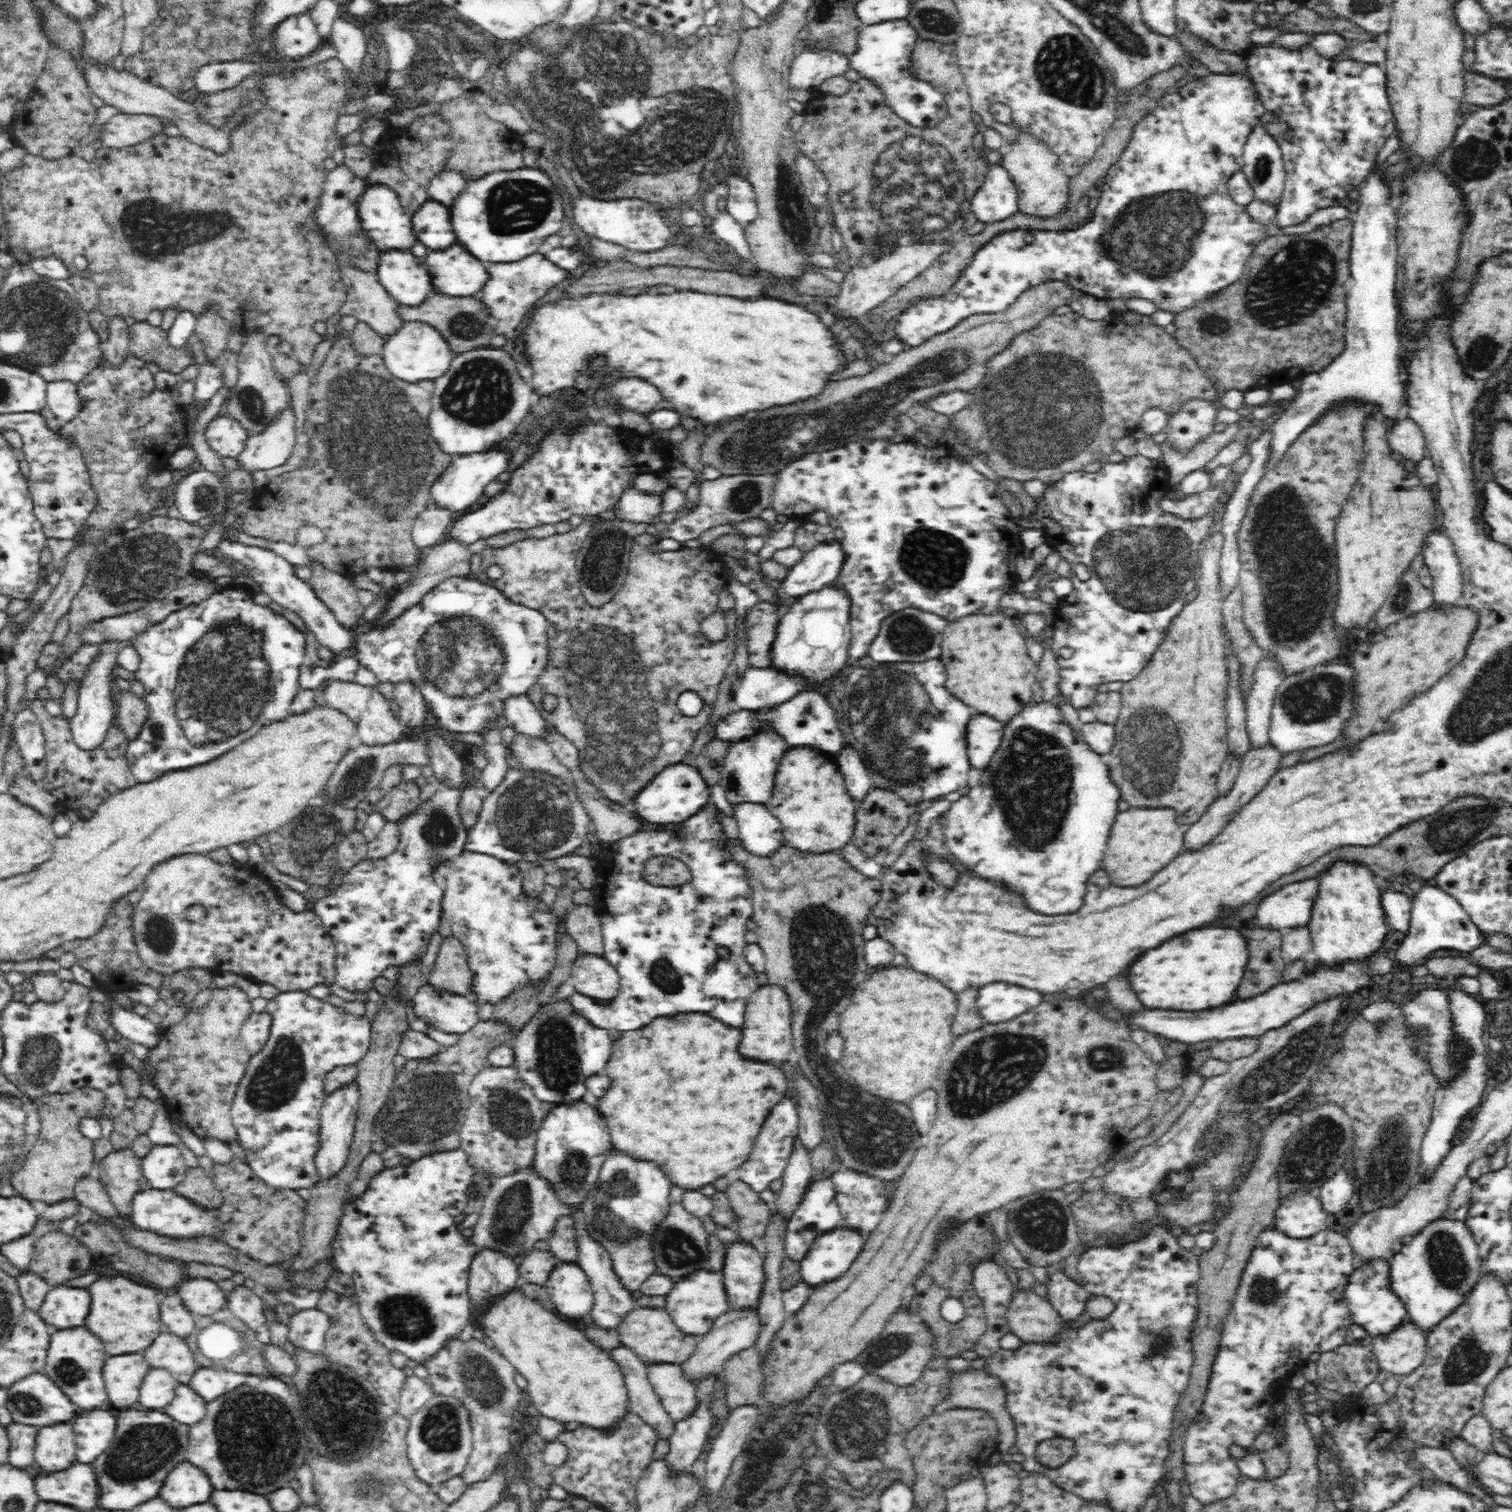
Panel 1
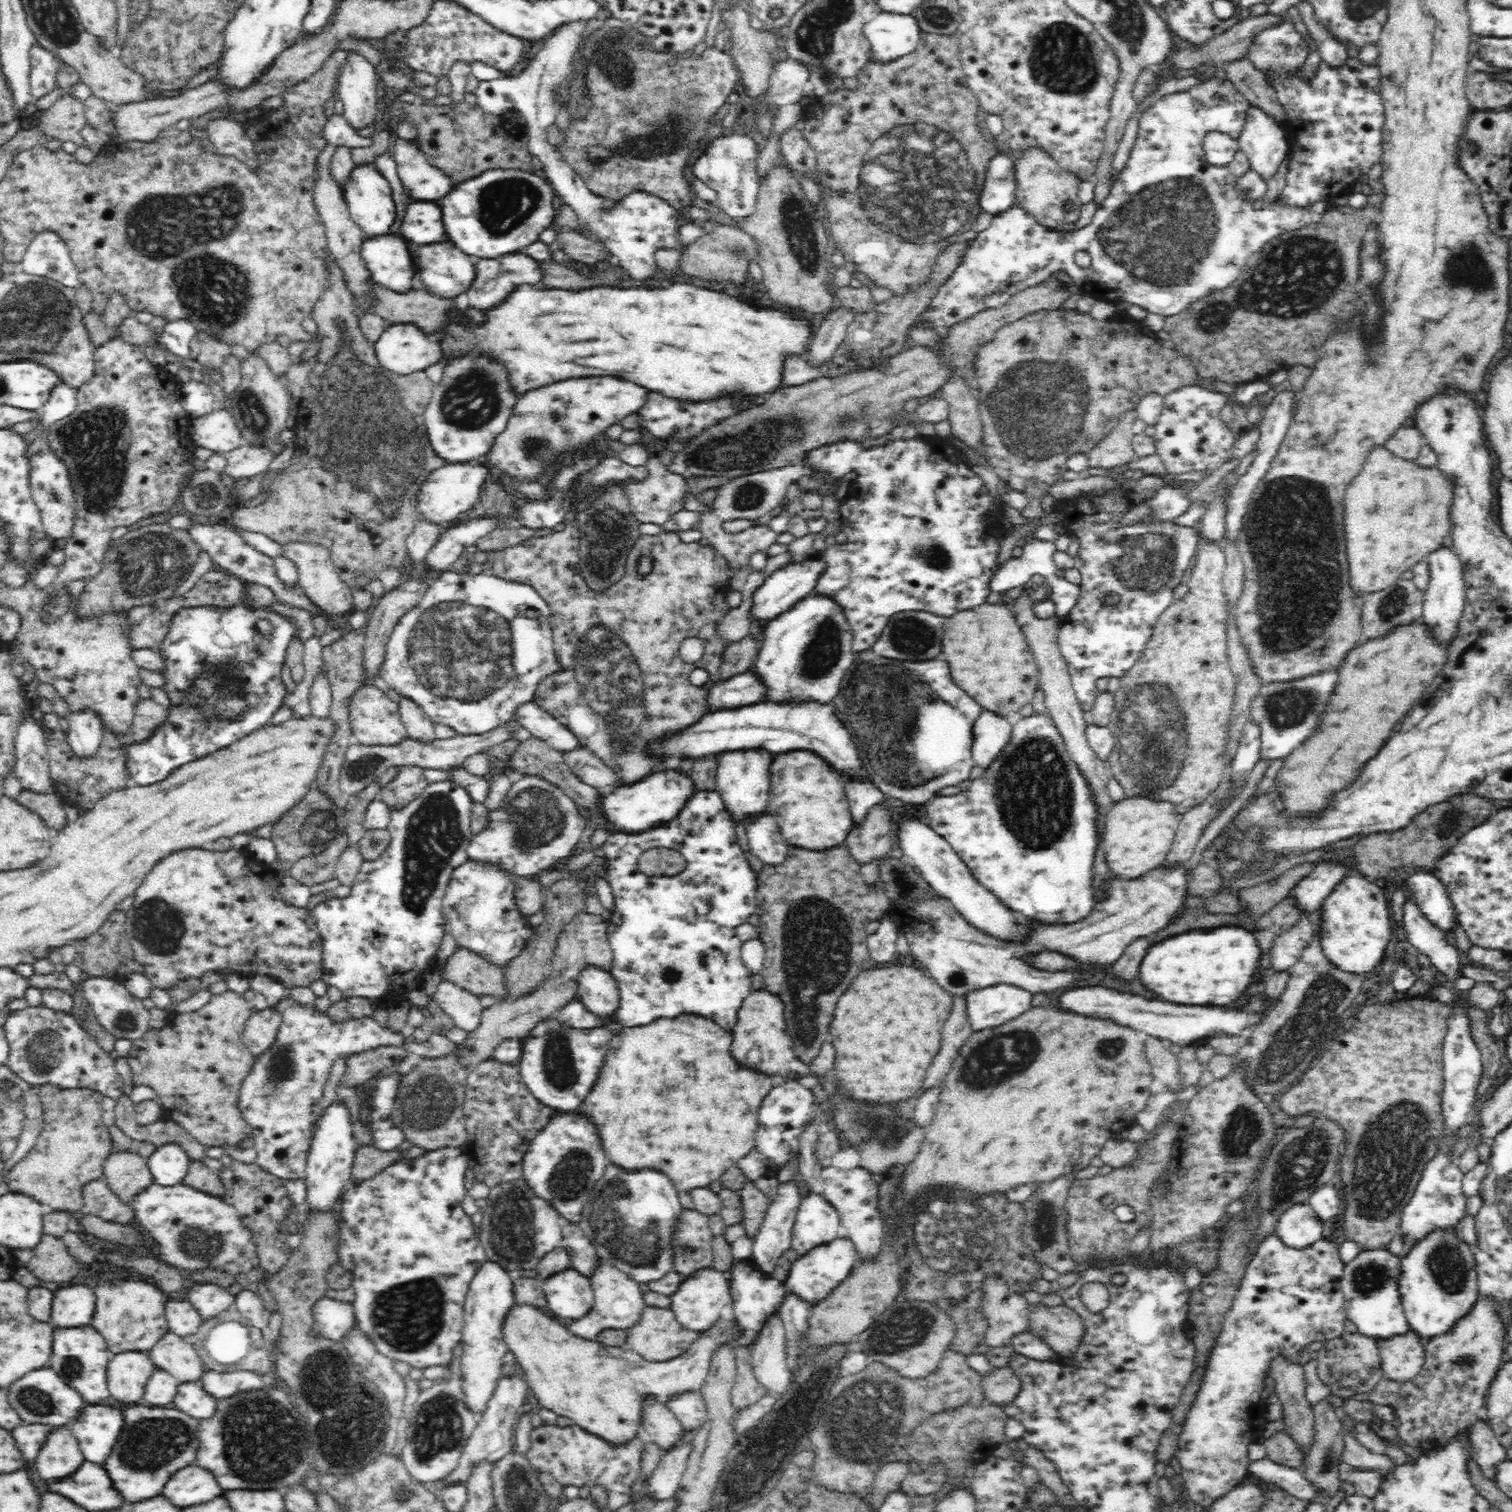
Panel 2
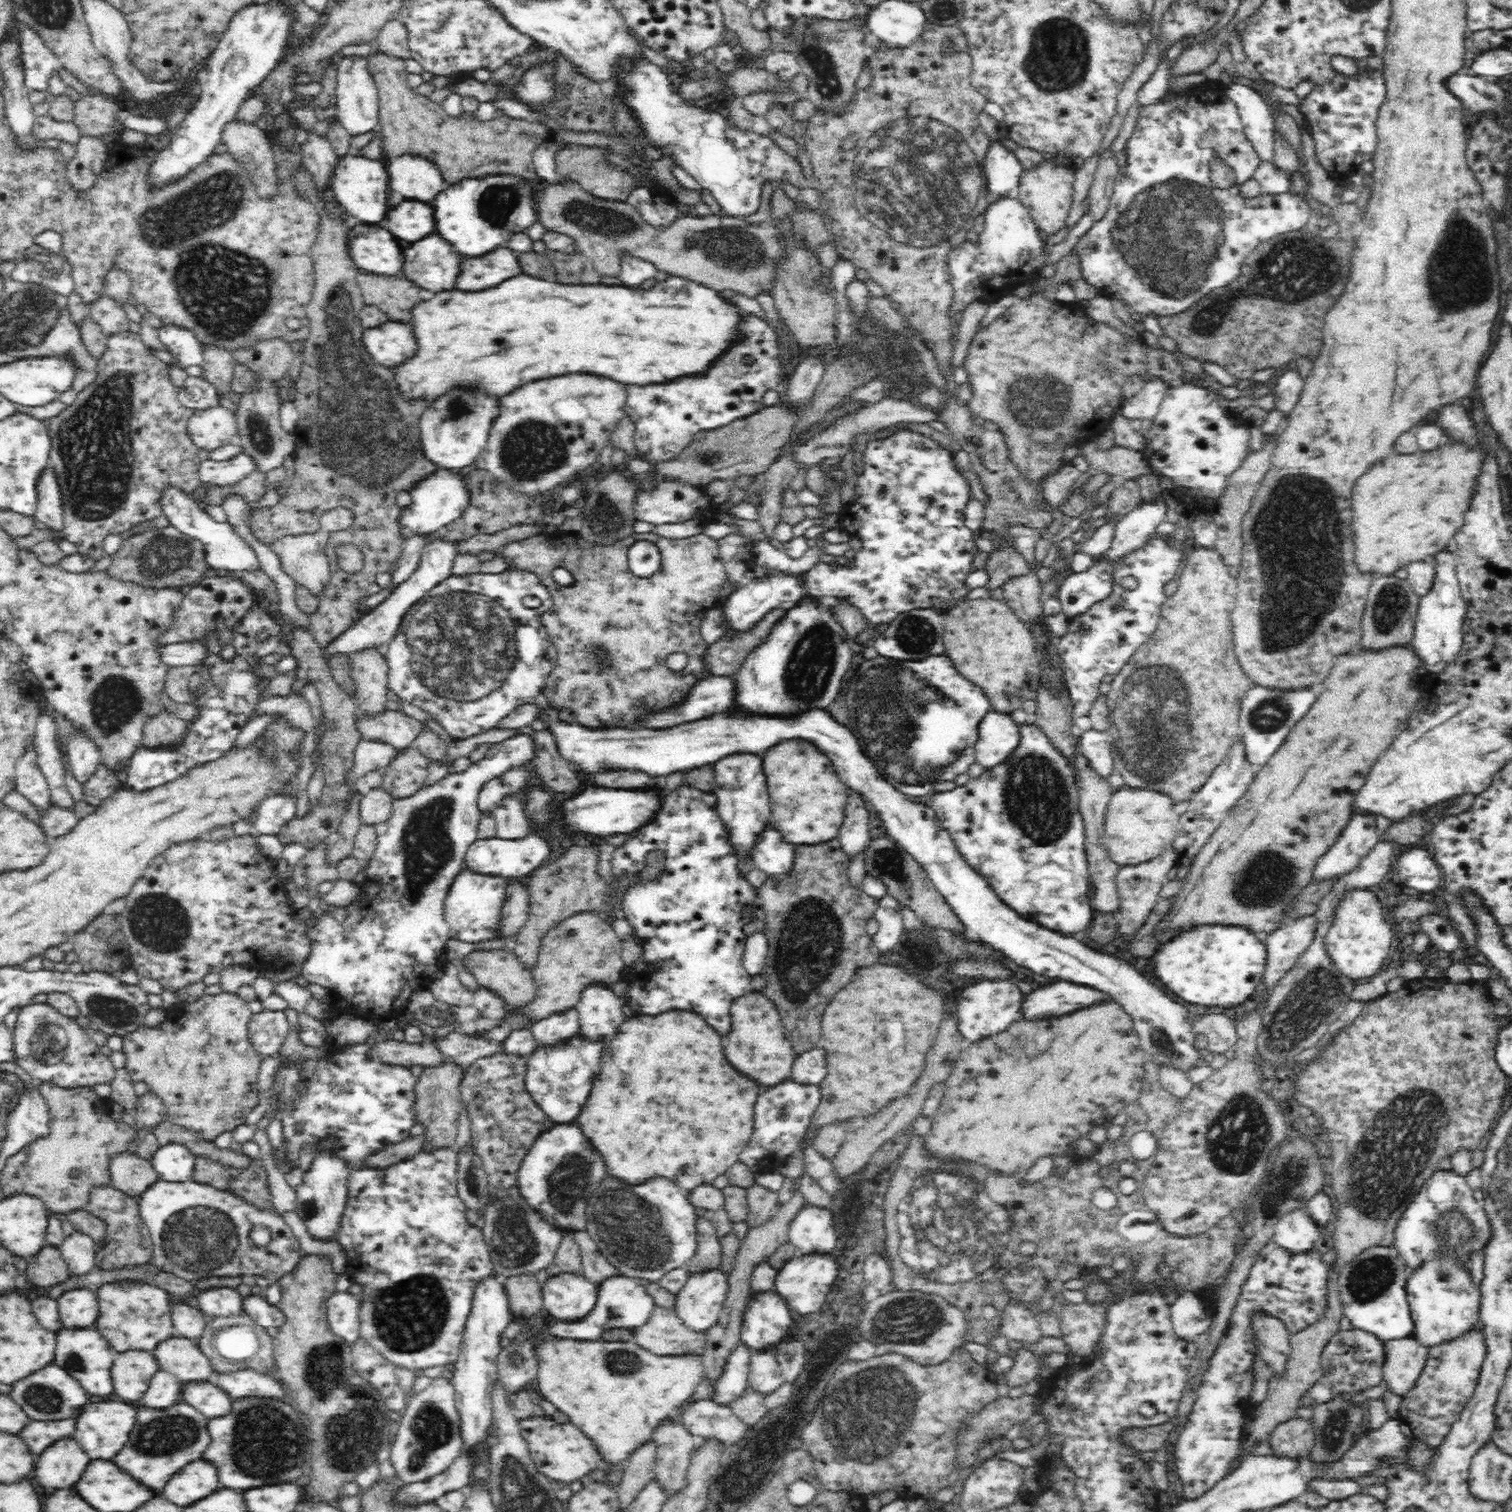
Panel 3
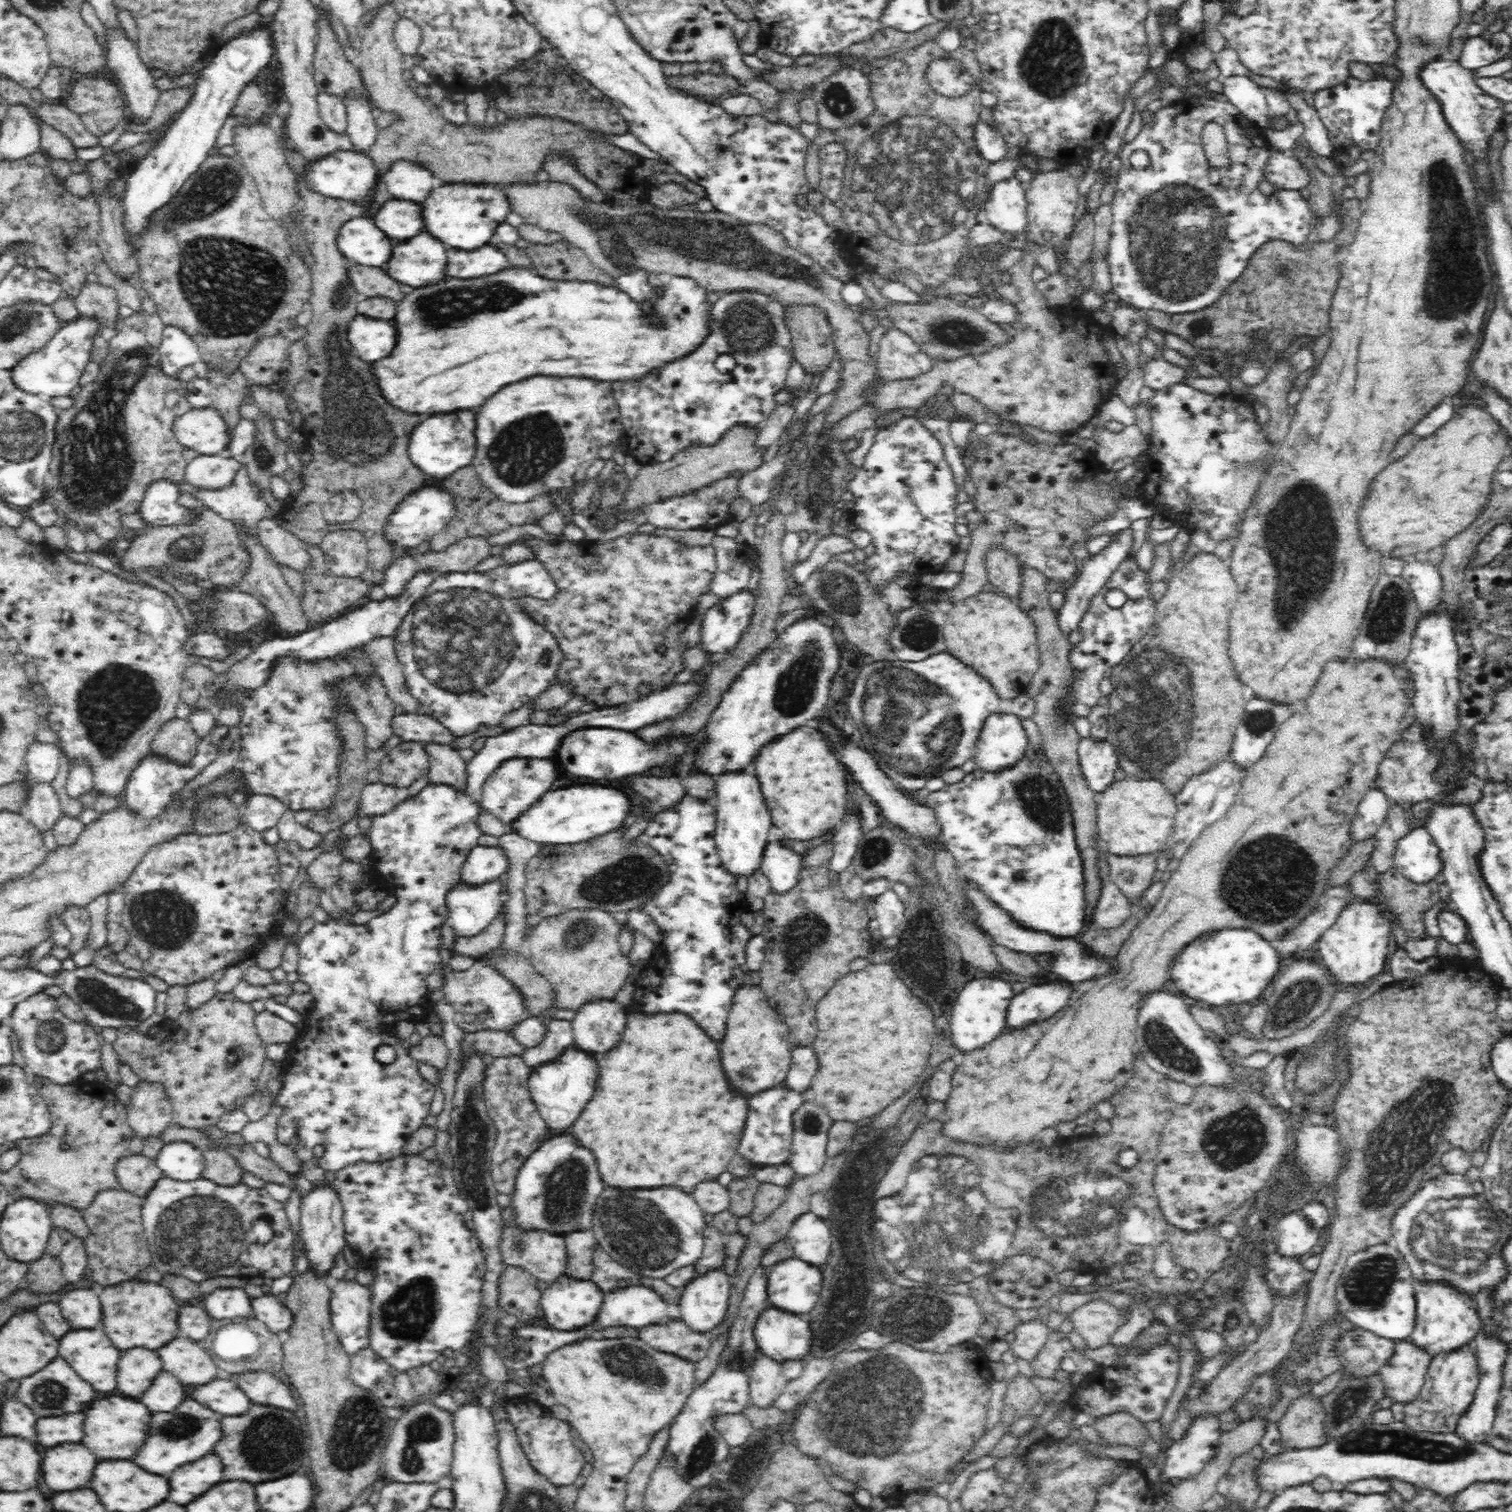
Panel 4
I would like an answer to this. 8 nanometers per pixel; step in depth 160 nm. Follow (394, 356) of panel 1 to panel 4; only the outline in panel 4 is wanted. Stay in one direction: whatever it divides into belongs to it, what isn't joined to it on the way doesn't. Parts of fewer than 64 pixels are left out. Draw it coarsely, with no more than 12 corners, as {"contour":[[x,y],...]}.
{"contour":[[356,314],[346,341],[367,364],[394,346],[390,321]]}

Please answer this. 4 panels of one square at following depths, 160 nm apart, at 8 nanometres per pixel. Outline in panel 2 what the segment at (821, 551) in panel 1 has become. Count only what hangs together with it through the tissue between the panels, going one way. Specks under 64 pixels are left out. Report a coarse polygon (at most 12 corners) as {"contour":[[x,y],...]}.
{"contour":[[824,562],[788,563],[754,592],[750,620],[771,621],[812,594]]}

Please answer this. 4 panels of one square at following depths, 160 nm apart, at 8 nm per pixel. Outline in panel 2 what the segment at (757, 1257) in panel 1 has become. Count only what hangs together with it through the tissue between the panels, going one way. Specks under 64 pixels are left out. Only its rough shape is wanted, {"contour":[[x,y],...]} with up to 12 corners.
{"contour":[[750,1259],[734,1264],[734,1342],[752,1348],[788,1291]]}

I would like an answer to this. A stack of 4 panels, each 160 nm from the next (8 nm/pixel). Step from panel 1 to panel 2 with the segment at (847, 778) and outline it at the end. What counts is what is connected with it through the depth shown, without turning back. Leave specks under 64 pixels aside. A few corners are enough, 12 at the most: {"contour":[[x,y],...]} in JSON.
{"contour":[[846,782],[854,830],[884,802],[885,794],[874,784]]}

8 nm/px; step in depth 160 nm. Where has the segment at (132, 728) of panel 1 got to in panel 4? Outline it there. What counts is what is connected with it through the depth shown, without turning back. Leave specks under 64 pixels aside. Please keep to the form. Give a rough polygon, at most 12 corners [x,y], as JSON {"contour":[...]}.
{"contour":[[172,719],[151,747],[185,767],[200,741],[189,720]]}

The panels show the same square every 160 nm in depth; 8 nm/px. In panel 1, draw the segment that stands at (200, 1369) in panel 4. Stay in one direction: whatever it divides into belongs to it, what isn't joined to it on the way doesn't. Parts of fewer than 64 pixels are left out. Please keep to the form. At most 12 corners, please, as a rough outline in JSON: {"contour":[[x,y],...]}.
{"contour":[[160,1334],[143,1351],[151,1367],[182,1384],[195,1375],[196,1356],[186,1340]]}

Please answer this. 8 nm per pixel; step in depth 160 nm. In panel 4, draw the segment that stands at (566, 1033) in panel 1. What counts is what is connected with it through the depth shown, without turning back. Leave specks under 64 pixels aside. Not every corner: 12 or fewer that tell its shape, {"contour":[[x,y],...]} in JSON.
{"contour":[[567,1048],[534,1069],[530,1100],[568,1130],[596,1090],[596,1062]]}

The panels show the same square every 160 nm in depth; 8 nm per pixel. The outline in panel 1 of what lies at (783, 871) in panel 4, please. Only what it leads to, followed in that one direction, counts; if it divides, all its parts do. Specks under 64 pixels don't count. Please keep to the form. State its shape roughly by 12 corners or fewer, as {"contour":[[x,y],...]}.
{"contour":[[764,805],[735,806],[743,848],[770,858],[787,845]]}

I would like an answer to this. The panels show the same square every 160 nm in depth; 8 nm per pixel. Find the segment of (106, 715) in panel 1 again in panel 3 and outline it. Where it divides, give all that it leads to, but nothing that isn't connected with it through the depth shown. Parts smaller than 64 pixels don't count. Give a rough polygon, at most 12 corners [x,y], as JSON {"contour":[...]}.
{"contour":[[72,734],[69,765],[84,786],[100,763],[90,739]]}

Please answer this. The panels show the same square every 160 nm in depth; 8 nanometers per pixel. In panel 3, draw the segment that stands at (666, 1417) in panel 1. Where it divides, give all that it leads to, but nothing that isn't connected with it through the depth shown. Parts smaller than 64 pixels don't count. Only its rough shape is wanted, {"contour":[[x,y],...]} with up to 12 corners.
{"contour":[[666,1421],[653,1480],[669,1499],[686,1488],[692,1446],[706,1439]]}

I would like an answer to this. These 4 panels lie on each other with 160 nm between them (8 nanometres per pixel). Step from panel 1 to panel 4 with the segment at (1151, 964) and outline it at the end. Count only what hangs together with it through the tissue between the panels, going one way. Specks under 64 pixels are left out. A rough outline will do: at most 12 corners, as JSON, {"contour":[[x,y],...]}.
{"contour":[[1246,929],[1202,934],[1174,964],[1214,1006],[1268,994],[1286,961]]}

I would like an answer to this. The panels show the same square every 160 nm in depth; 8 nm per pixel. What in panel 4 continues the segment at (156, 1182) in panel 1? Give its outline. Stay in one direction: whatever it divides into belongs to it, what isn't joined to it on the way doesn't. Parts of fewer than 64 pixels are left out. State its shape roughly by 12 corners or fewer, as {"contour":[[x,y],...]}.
{"contour":[[164,1143],[155,1161],[163,1176],[180,1181],[202,1177],[199,1147]]}

